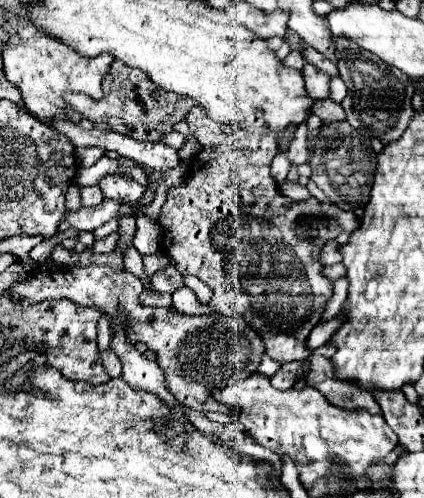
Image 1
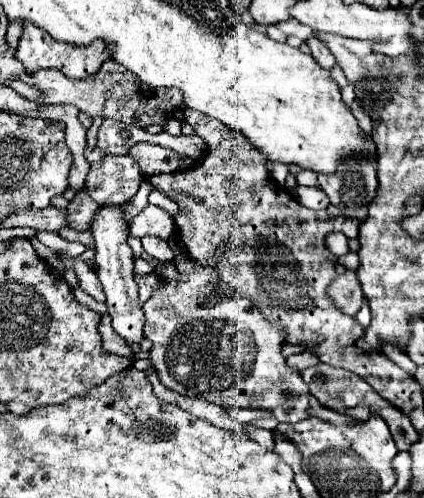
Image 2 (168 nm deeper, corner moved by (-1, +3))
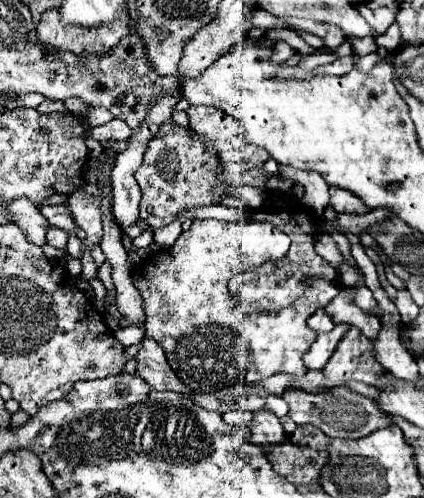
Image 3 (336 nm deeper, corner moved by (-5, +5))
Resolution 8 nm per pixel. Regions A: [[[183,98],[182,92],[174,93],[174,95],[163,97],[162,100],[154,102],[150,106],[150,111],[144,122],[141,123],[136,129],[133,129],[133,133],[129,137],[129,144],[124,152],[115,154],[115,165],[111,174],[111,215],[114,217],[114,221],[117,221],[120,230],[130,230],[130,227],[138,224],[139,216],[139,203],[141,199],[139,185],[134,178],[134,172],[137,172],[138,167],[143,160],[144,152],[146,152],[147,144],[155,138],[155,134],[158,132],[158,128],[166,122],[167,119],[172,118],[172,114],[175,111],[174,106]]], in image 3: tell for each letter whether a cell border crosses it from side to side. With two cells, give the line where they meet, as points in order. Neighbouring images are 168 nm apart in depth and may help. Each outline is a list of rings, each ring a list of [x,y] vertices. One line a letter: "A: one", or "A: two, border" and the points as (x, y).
A: one

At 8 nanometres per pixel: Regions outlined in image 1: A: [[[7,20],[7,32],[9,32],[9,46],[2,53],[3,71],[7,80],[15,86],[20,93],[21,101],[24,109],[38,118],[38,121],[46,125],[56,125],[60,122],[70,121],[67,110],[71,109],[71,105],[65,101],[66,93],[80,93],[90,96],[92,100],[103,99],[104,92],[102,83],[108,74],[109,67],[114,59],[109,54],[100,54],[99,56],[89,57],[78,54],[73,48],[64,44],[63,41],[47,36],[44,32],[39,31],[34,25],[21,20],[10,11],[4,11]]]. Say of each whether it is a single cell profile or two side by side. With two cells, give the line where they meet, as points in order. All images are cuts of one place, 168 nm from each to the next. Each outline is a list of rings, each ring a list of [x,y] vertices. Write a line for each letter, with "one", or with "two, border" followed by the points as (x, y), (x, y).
A: one

